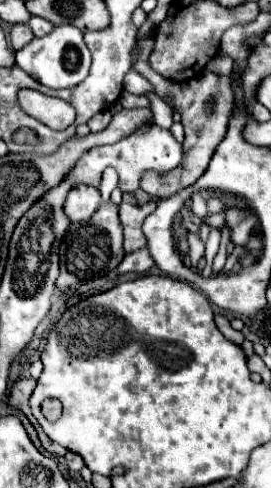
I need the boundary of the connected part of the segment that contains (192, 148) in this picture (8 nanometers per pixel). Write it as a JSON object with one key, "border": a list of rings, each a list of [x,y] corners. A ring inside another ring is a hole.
{"border":[[[150,32],[145,41],[139,45],[141,47],[141,55],[137,59],[137,65],[135,65],[135,71],[141,73],[145,79],[151,81],[151,85],[155,87],[155,93],[161,95],[161,99],[167,99],[171,101],[173,109],[181,113],[181,119],[183,119],[183,127],[185,127],[185,143],[183,143],[183,159],[181,167],[169,171],[169,173],[157,174],[150,171],[143,175],[140,188],[143,191],[147,191],[151,197],[159,197],[159,199],[165,199],[165,197],[171,197],[173,193],[189,187],[191,183],[195,183],[207,169],[217,145],[223,141],[227,129],[229,129],[229,119],[231,119],[231,113],[235,111],[235,91],[231,91],[233,87],[233,81],[231,77],[219,77],[211,71],[203,71],[201,75],[197,75],[195,79],[187,81],[187,83],[173,83],[173,81],[167,81],[165,77],[161,77],[159,73],[155,73],[149,63],[147,63],[147,55],[153,47],[153,33]]]}

